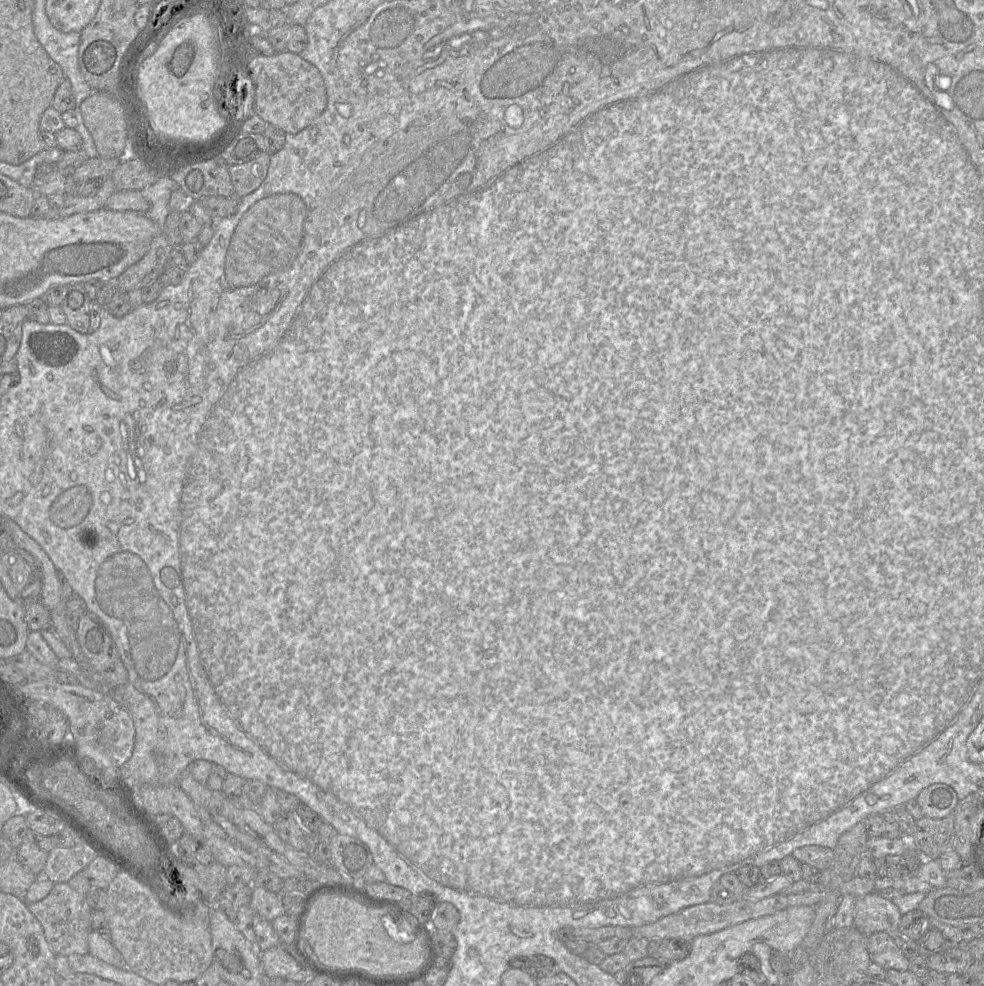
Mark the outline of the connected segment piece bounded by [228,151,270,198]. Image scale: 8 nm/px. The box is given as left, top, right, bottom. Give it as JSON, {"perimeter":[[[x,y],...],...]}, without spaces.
{"perimeter":[[[265,151],[246,163],[229,165],[234,195],[241,198],[256,190],[267,175],[269,163],[270,153]]]}

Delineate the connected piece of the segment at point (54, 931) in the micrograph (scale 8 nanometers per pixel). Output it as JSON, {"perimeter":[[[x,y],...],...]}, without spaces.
{"perimeter":[[[68,883],[54,884],[50,893],[42,900],[26,904],[29,911],[40,922],[45,939],[55,955],[85,955],[89,953],[88,935],[91,930],[92,908],[85,894],[72,889]]]}

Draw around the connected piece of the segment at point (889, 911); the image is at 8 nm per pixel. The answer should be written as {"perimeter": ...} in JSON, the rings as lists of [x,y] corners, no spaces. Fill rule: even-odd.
{"perimeter":[[[868,894],[856,898],[854,928],[864,936],[875,932],[896,934],[902,915],[891,899],[878,894]]]}

